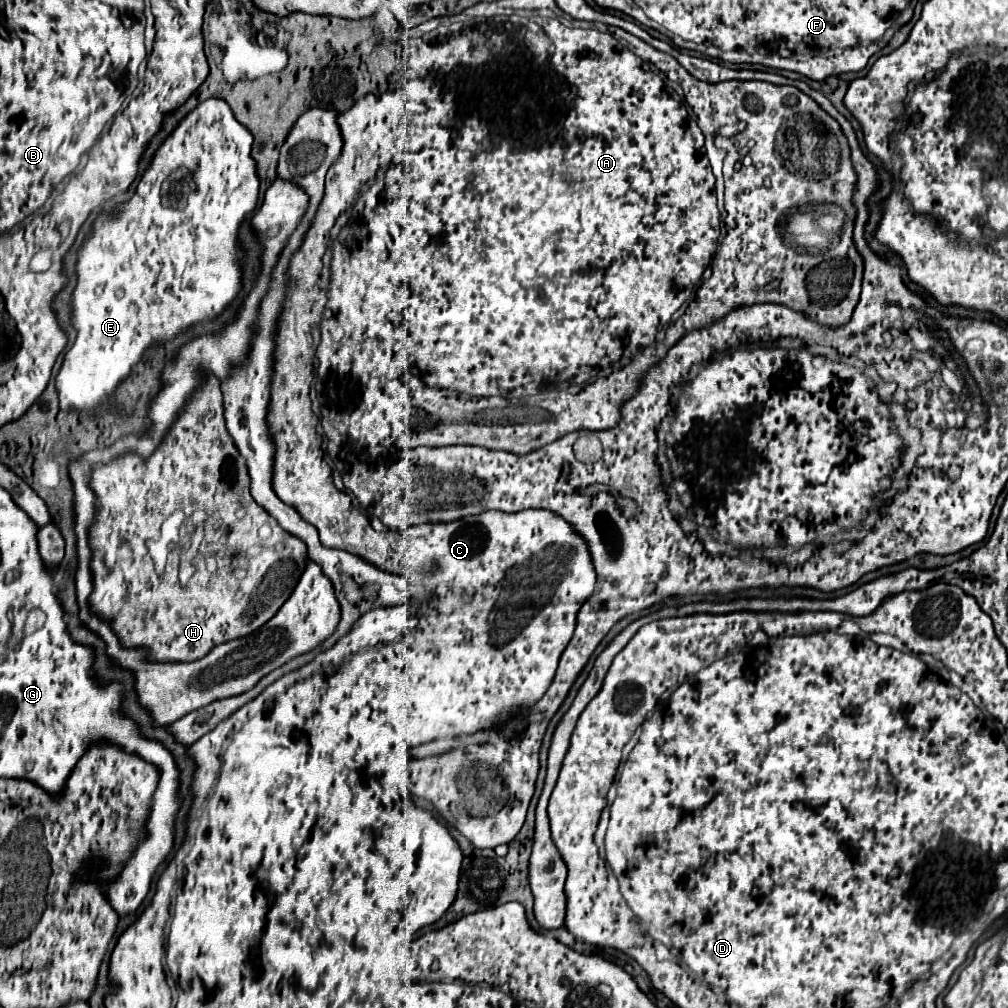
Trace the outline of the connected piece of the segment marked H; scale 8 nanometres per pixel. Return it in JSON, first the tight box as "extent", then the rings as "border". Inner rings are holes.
{"extent":[90,376,306,660],"border":[[[210,376],[206,386],[196,392],[196,400],[196,404],[186,404],[174,428],[166,434],[164,442],[156,448],[152,458],[148,458],[150,462],[144,462],[140,456],[128,454],[124,458],[112,460],[110,464],[96,466],[92,474],[92,488],[100,496],[100,514],[90,534],[90,544],[94,548],[94,592],[90,596],[90,604],[94,612],[112,620],[114,630],[116,634],[120,634],[124,646],[148,646],[152,660],[198,660],[222,642],[252,634],[264,622],[268,622],[292,594],[306,560],[304,542],[282,530],[280,524],[264,508],[260,508],[256,500],[252,500],[250,476],[244,456],[240,454],[240,450],[236,450],[236,444],[232,442],[228,428],[224,426],[224,406],[220,402],[218,378]],[[192,506],[216,510],[216,520],[206,520],[208,530],[204,530],[204,540],[192,560],[196,572],[186,582],[186,586],[182,586],[178,578],[178,554],[174,550],[174,544],[168,544],[168,560],[162,576],[154,568],[148,544],[160,538],[160,526],[172,512],[186,512]],[[214,524],[216,530],[226,528],[236,536],[234,554],[220,556],[218,572],[210,572],[210,568],[206,566],[206,556],[210,556],[212,532],[216,532],[212,530]]]}

